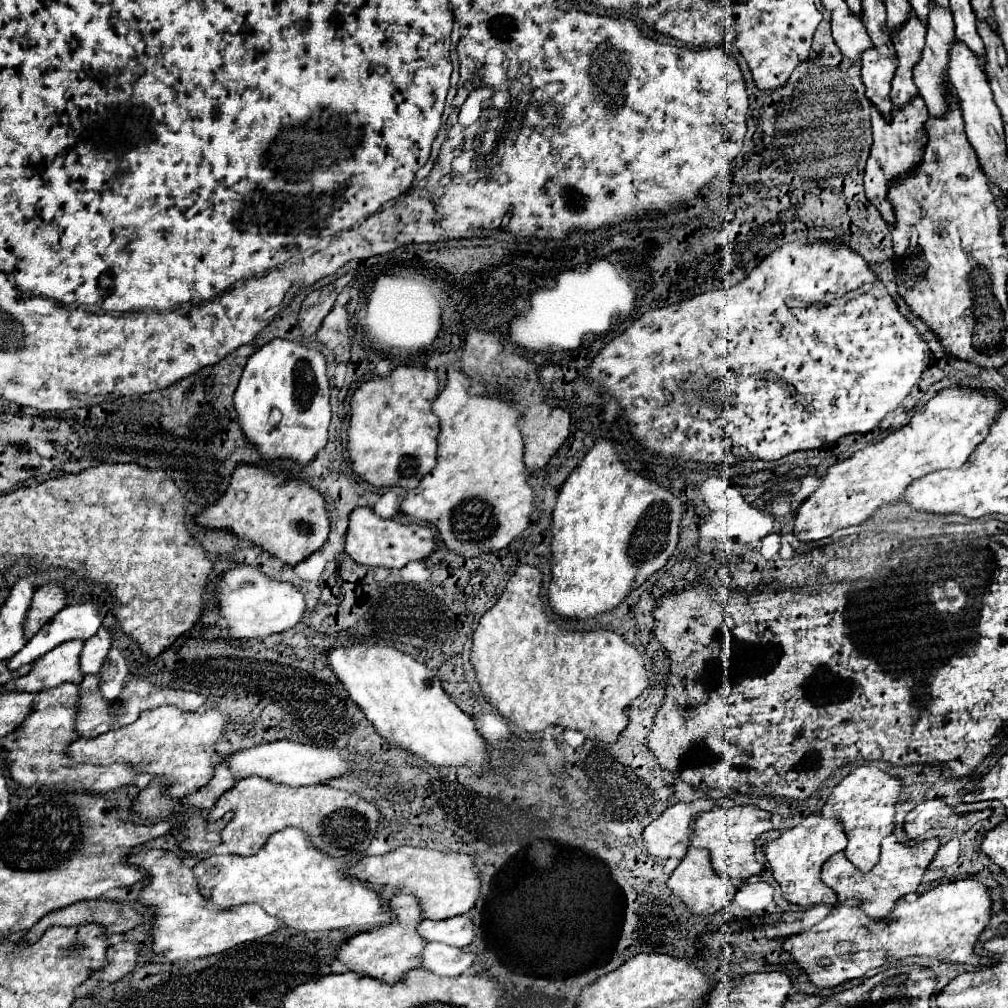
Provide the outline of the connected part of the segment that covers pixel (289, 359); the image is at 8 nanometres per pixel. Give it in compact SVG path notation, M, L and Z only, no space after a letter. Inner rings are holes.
M273 338L247 358L239 386L235 390L235 412L243 434L255 444L265 460L291 458L307 464L327 444L331 422L327 358L307 344ZM271 408L279 408L283 418L277 426L269 424Z

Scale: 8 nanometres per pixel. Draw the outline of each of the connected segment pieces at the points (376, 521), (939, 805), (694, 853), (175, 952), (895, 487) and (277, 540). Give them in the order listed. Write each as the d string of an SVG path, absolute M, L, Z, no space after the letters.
M369 506L355 508L349 516L345 552L359 564L403 568L407 562L425 560L435 550L435 532L425 524L401 524L393 518L381 518Z
M931 798L927 802L917 804L917 808L913 808L905 816L905 832L909 838L915 840L935 826L945 826L953 830L953 822L955 822L953 808L949 808L943 802L943 798Z
M693 846L687 850L685 858L673 870L673 874L669 878L669 888L695 914L715 914L715 912L723 910L733 900L733 896L735 896L733 882L729 878L723 878L723 876L715 874L715 868L711 866L709 852L703 850L703 848L693 848Z
M139 850L135 854L131 854L131 864L137 864L139 868L143 868L149 874L149 886L143 888L139 902L141 904L151 904L155 906L155 924L151 930L153 936L153 952L155 954L163 954L167 960L175 962L175 960L193 960L193 958L201 958L201 956L211 956L211 954L219 954L227 948L233 948L235 944L243 944L243 942L253 942L259 940L275 930L279 930L283 926L283 922L275 916L269 916L261 906L255 904L239 904L233 908L225 908L219 910L217 904L213 904L199 888L197 878L193 874L193 868L183 864L183 858L177 852L171 850Z
M961 384L943 388L921 406L905 426L891 432L881 442L857 450L853 456L827 470L823 484L797 510L797 538L803 542L821 540L839 528L861 524L877 506L903 498L903 492L915 478L935 470L963 466L975 446L989 436L991 426L1003 410L1005 400L999 392Z
M239 464L225 496L203 510L197 522L205 528L227 528L239 538L259 544L263 550L287 564L297 564L319 550L331 528L327 502L319 490L315 490L307 480L289 478L287 472L273 474L257 464Z

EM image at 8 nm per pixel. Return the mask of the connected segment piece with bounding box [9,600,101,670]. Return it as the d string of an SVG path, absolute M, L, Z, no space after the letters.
M89 600L79 606L77 604L65 606L51 622L47 622L35 634L35 638L27 642L23 650L19 650L19 654L15 654L9 660L9 670L17 670L19 666L45 656L49 650L53 650L55 646L67 640L75 640L75 638L87 640L95 636L99 628L101 628L101 618L97 612L97 602Z

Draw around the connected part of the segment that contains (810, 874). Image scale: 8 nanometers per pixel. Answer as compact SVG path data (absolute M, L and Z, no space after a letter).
M809 814L801 820L799 826L785 830L781 838L767 842L763 846L763 852L765 858L769 860L769 868L773 870L775 880L781 886L783 898L799 906L815 906L825 902L837 902L835 892L821 882L821 866L829 856L845 850L845 846L847 846L847 838L839 818Z

